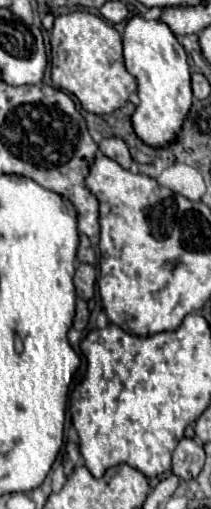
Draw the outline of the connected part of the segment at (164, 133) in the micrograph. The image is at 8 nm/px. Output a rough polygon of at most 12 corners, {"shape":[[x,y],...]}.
{"shape":[[130,18],[124,64],[138,82],[134,132],[170,144],[192,104],[182,44]]}

